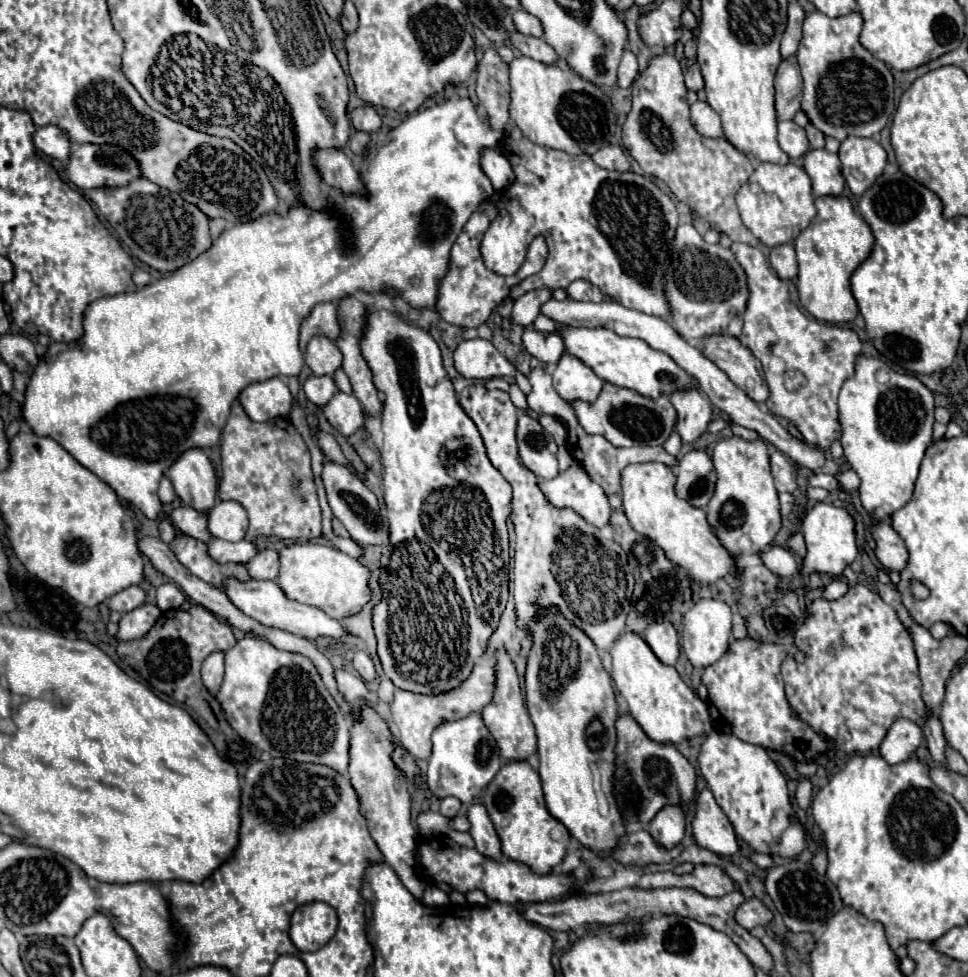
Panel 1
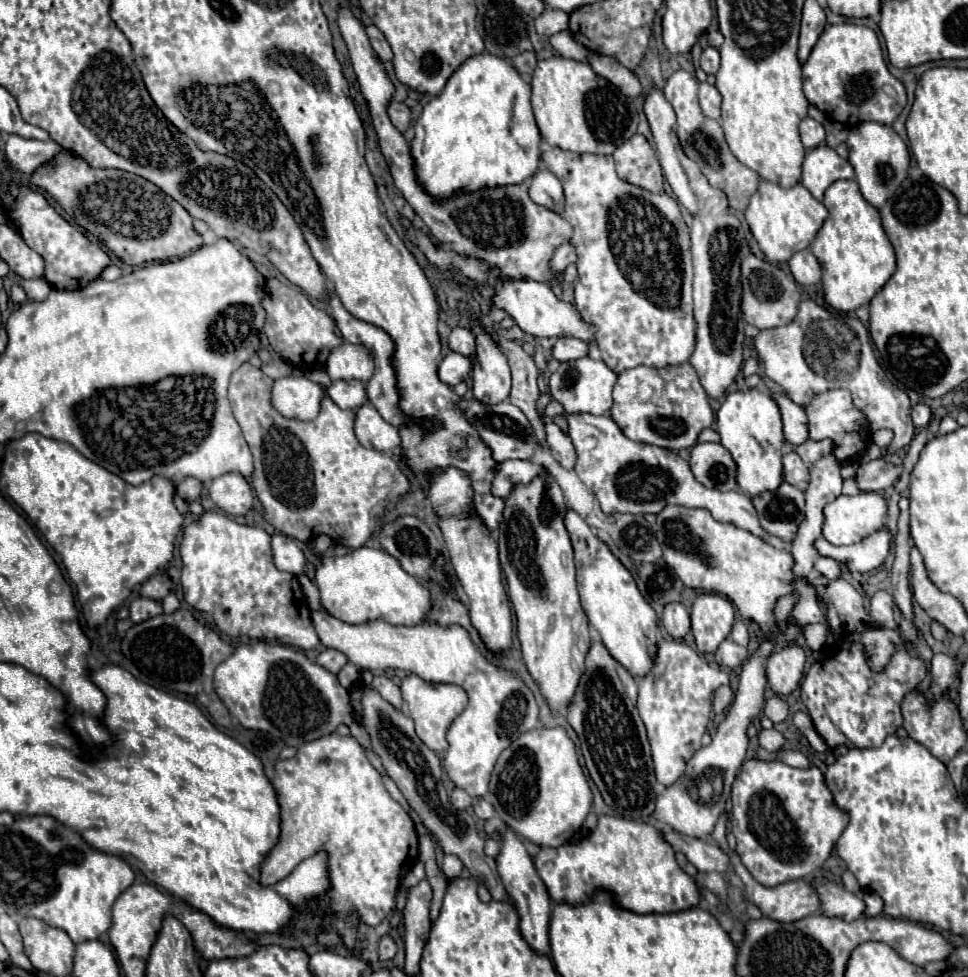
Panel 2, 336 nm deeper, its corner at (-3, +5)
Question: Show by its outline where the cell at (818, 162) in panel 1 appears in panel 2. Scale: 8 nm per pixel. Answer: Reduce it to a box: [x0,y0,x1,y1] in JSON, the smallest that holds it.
[802,143,854,201]

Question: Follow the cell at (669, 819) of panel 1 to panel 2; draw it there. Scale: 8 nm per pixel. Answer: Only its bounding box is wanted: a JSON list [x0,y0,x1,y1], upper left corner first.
[638,639,730,785]

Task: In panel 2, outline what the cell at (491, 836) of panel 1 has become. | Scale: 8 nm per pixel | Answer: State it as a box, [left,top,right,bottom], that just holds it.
[496,831,550,955]

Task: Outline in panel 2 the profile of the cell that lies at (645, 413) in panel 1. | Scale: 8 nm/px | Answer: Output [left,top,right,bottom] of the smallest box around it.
[612,363,714,453]

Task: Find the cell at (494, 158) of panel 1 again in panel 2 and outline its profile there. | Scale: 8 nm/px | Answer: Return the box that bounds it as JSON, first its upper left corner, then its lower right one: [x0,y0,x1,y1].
[530,169,564,213]

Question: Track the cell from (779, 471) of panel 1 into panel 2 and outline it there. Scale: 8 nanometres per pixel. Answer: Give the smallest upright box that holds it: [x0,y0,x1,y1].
[782,453,810,491]

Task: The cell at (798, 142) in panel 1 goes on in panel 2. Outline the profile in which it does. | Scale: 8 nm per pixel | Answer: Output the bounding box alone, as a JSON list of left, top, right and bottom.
[800,117,826,149]

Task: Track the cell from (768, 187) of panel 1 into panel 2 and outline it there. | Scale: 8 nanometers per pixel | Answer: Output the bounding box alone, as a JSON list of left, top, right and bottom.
[746,181,828,263]

